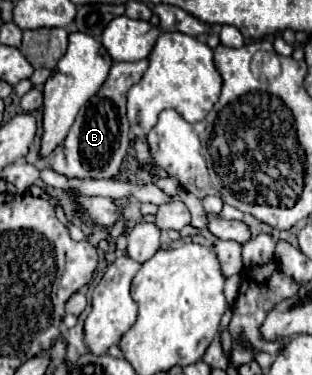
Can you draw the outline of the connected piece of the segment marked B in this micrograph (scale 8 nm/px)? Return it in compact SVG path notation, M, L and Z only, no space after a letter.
M147 58L139 62L115 62L111 66L109 78L103 82L101 90L87 100L87 104L79 110L79 116L75 118L75 124L71 126L65 142L63 142L63 154L65 154L65 166L53 166L51 156L51 168L67 178L93 178L93 180L113 180L119 176L119 168L125 160L125 154L129 150L129 120L127 120L127 92L133 84L137 84L147 70Z

